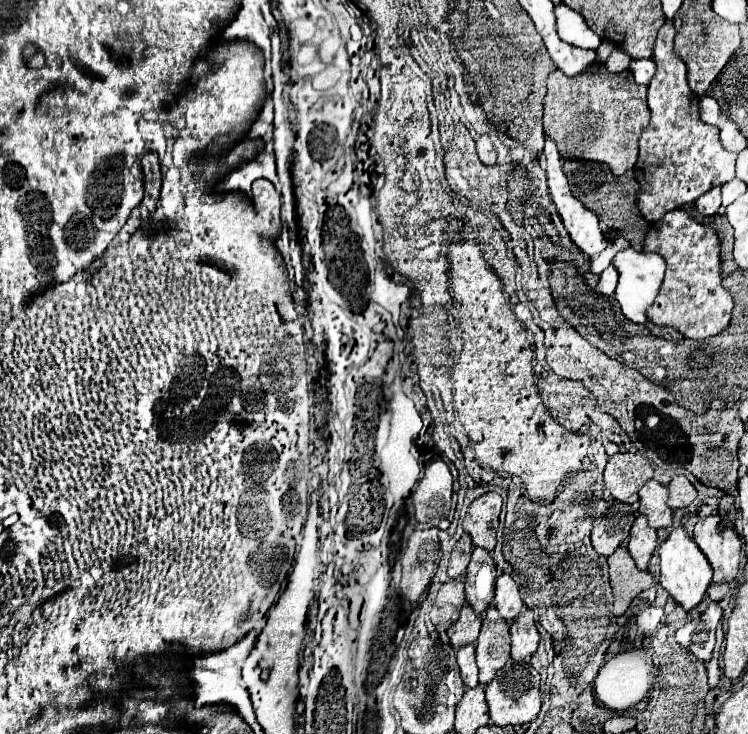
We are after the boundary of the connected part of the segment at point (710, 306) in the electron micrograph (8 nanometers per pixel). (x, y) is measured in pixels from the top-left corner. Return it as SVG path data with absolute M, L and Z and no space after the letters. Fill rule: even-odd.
M684 210L668 212L662 220L654 222L644 238L644 252L658 252L666 260L666 276L646 316L656 326L678 330L684 338L704 340L720 334L730 324L732 296L722 286L720 276L720 238L718 234Z

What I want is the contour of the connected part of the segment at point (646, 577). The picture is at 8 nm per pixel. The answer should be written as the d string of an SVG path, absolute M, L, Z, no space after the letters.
M626 548L614 550L612 556L608 556L608 566L610 566L610 586L614 594L614 616L622 616L630 602L650 584L654 582L650 572L642 572L636 568L632 556L628 554Z

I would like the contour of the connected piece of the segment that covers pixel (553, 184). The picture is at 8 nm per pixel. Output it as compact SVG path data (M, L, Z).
M546 138L546 146L544 146L544 156L546 156L546 162L548 162L548 166L546 166L546 176L548 176L548 190L550 190L550 196L552 196L552 202L554 202L554 206L556 206L556 212L558 212L558 216L560 216L560 220L562 220L562 224L564 224L564 228L566 228L566 232L570 234L570 238L572 238L572 242L580 248L580 252L588 258L588 260L592 260L594 256L598 256L604 248L606 248L606 238L602 236L602 232L600 232L600 226L598 226L598 216L594 214L594 212L590 212L588 208L584 208L572 194L570 194L570 186L568 186L568 180L566 180L566 176L564 176L564 172L562 172L562 164L564 164L564 160L560 158L560 154L558 154L558 150L556 150L556 144L550 140L550 138Z

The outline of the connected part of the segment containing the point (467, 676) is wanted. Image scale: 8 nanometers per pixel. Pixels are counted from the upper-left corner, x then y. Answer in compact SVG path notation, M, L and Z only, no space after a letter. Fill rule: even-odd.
M474 644L462 646L458 650L458 666L460 666L462 682L468 688L478 686L478 666L476 666L476 658L474 658Z

